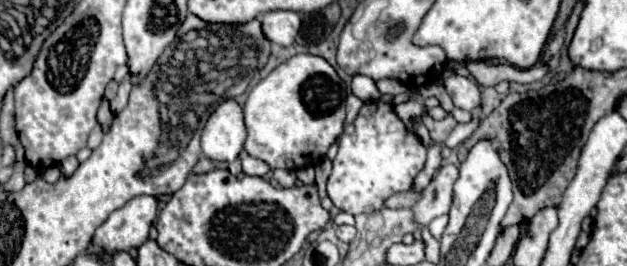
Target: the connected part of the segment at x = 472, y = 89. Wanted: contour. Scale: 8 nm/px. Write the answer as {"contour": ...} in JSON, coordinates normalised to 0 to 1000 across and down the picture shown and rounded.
{"contour":[[[718,286],[708,308],[721,383],[727,406],[737,414],[753,414],[759,398],[766,398],[766,331],[762,308],[743,286]]]}

